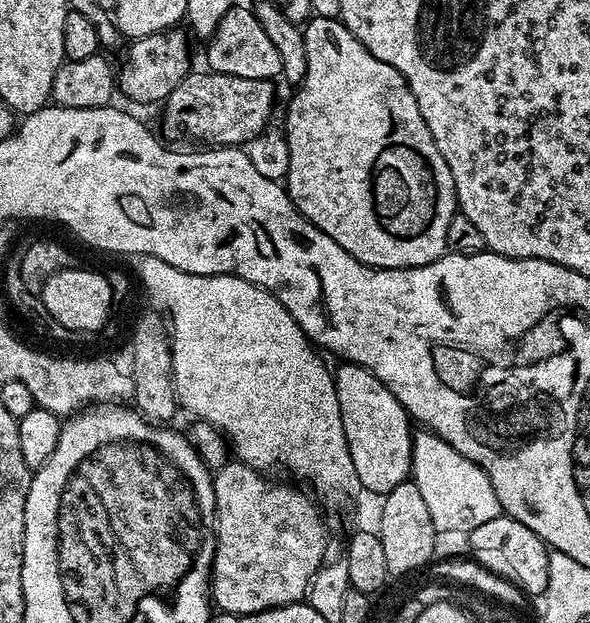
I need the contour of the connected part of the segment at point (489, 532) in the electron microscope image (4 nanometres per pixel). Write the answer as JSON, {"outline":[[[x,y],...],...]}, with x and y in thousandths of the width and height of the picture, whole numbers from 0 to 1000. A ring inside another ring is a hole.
{"outline":[[[849,825],[831,831],[831,838],[805,843],[792,856],[793,880],[798,897],[807,899],[824,915],[842,921],[863,921],[871,942],[880,944],[890,958],[920,958],[929,945],[929,889],[931,878],[898,844],[885,844],[871,830]]]}

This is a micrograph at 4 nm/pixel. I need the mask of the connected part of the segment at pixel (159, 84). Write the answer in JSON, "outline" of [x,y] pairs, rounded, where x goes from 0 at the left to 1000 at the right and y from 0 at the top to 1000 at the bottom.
{"outline":[[[303,43],[285,47],[283,51],[247,55],[241,61],[219,69],[217,91],[210,104],[200,109],[200,141],[212,148],[231,167],[269,169],[327,114],[325,77],[319,72],[322,58],[317,50],[305,51]]]}

